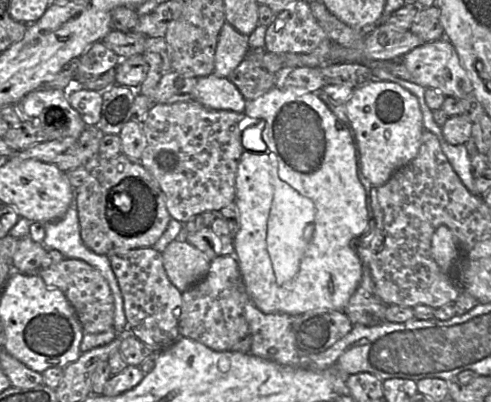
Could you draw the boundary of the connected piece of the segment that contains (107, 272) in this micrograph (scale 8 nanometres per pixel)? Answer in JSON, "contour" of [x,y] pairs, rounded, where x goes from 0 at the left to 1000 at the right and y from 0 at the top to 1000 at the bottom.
{"contour":[[[153,485],[132,535],[122,547],[86,555],[92,555],[94,577],[86,607],[96,619],[116,622],[132,642],[167,647],[198,669],[212,689],[230,734],[230,818],[238,831],[253,826],[261,813],[240,699],[226,667],[222,642],[216,634],[187,627],[167,600]]]}

